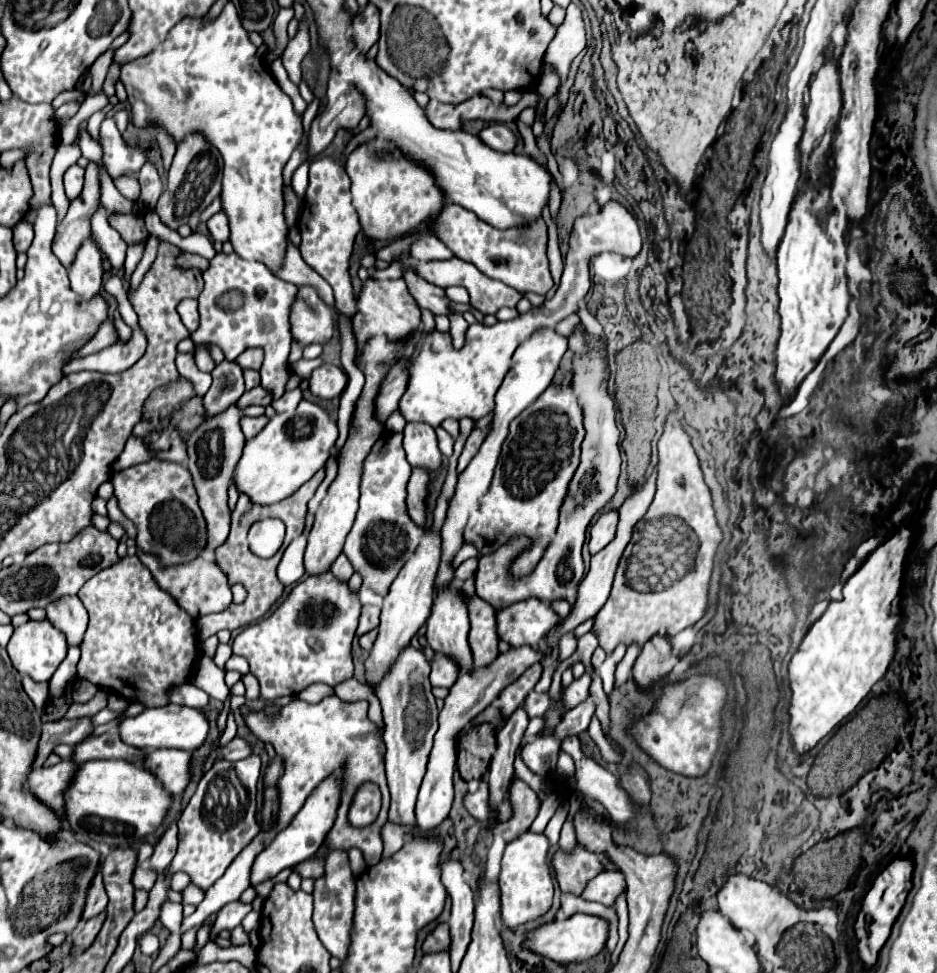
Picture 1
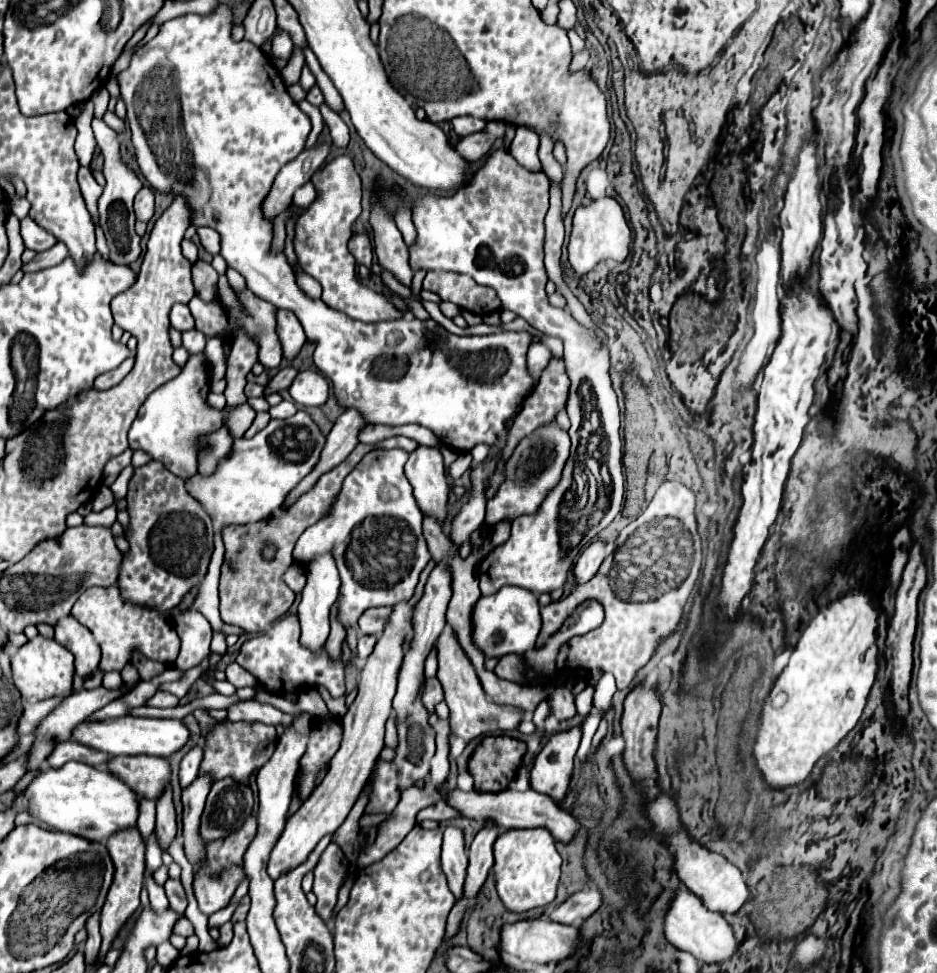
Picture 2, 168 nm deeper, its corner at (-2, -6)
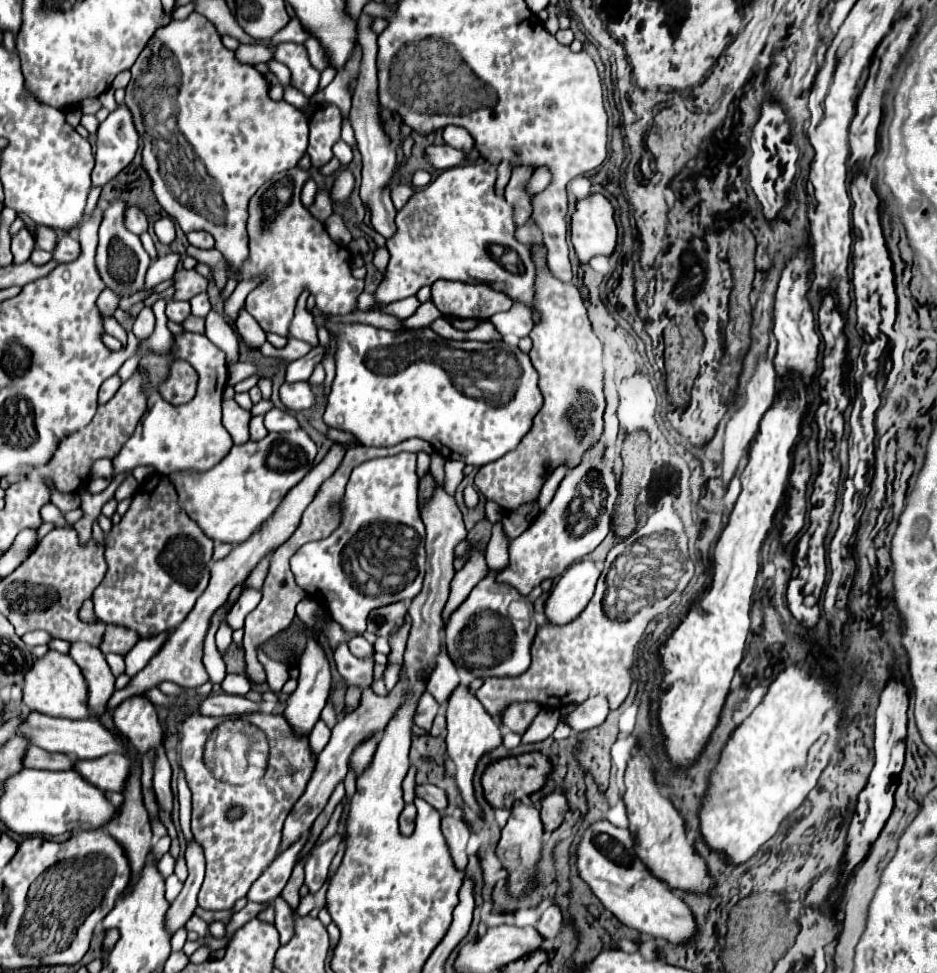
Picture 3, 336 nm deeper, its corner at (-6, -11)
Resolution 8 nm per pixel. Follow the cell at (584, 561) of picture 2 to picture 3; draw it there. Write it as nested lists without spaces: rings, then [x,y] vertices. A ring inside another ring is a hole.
[[[580,560],[572,564],[556,582],[552,588],[544,614],[550,624],[554,626],[564,626],[580,616],[580,612],[588,606],[596,580],[600,576],[600,570],[596,568],[594,562]]]

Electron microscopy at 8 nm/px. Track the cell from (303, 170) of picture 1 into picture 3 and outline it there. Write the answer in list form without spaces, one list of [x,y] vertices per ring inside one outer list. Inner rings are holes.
[[[310,178],[310,180],[306,180],[306,184],[304,184],[304,188],[302,188],[302,204],[308,208],[312,202],[314,202],[314,196],[316,196],[316,182]]]

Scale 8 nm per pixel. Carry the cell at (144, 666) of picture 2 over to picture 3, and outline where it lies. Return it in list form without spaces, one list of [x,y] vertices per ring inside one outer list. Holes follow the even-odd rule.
[[[109,653],[106,655],[106,661],[111,669],[112,674],[114,674],[115,677],[124,673],[125,670],[124,656]]]

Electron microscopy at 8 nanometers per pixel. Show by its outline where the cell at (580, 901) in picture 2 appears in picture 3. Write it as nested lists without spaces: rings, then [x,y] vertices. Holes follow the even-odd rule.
[[[548,906],[548,908],[542,912],[542,916],[540,916],[538,924],[536,924],[538,934],[540,934],[546,942],[550,942],[550,940],[560,932],[560,928],[562,928],[560,908],[558,908],[558,906]]]

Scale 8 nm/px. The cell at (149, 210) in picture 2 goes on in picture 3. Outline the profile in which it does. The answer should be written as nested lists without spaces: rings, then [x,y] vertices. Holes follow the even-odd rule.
[[[130,206],[130,208],[126,210],[124,226],[126,226],[130,232],[134,232],[136,236],[140,236],[142,232],[146,232],[146,230],[148,230],[148,220],[146,220],[146,214],[144,214],[140,208]]]

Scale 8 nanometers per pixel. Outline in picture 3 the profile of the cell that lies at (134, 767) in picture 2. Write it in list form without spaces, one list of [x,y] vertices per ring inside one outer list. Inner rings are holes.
[[[118,752],[104,754],[94,760],[74,760],[74,770],[100,790],[120,792],[130,772],[130,758]]]

